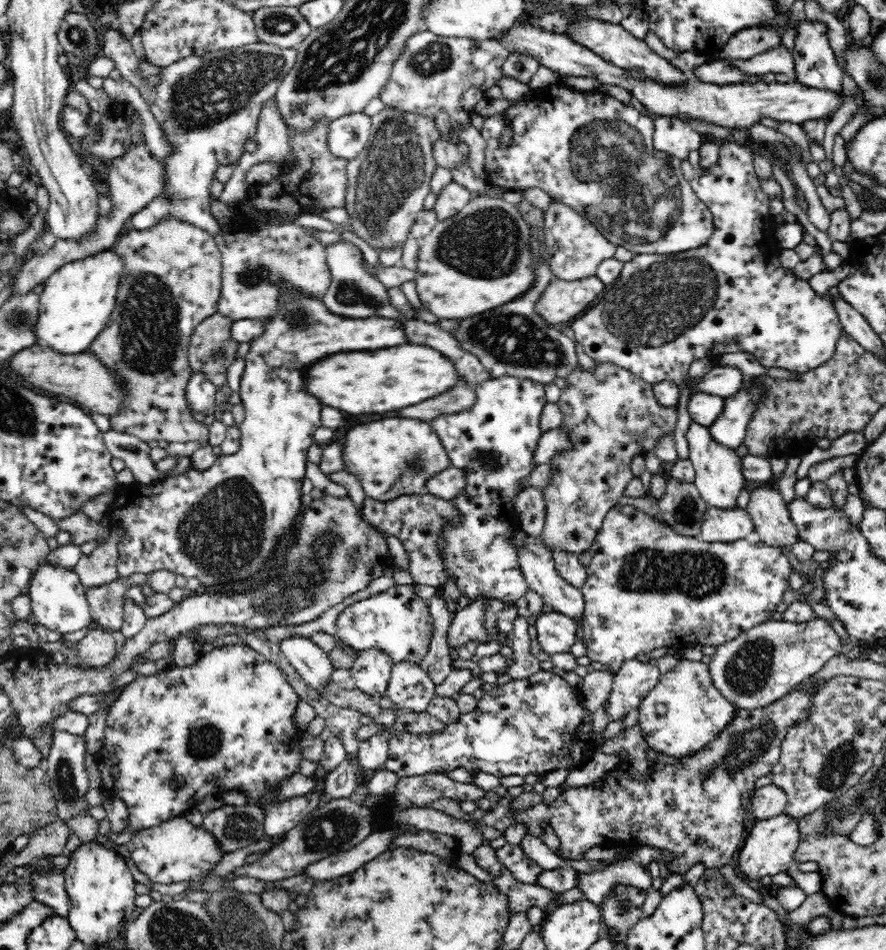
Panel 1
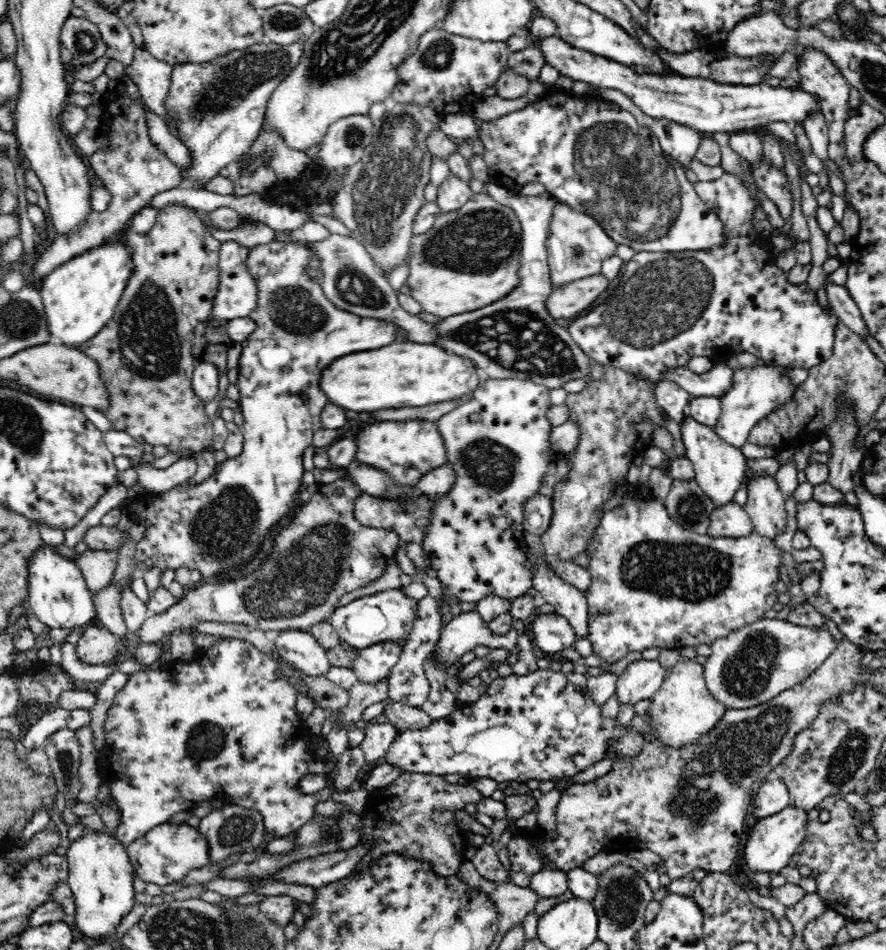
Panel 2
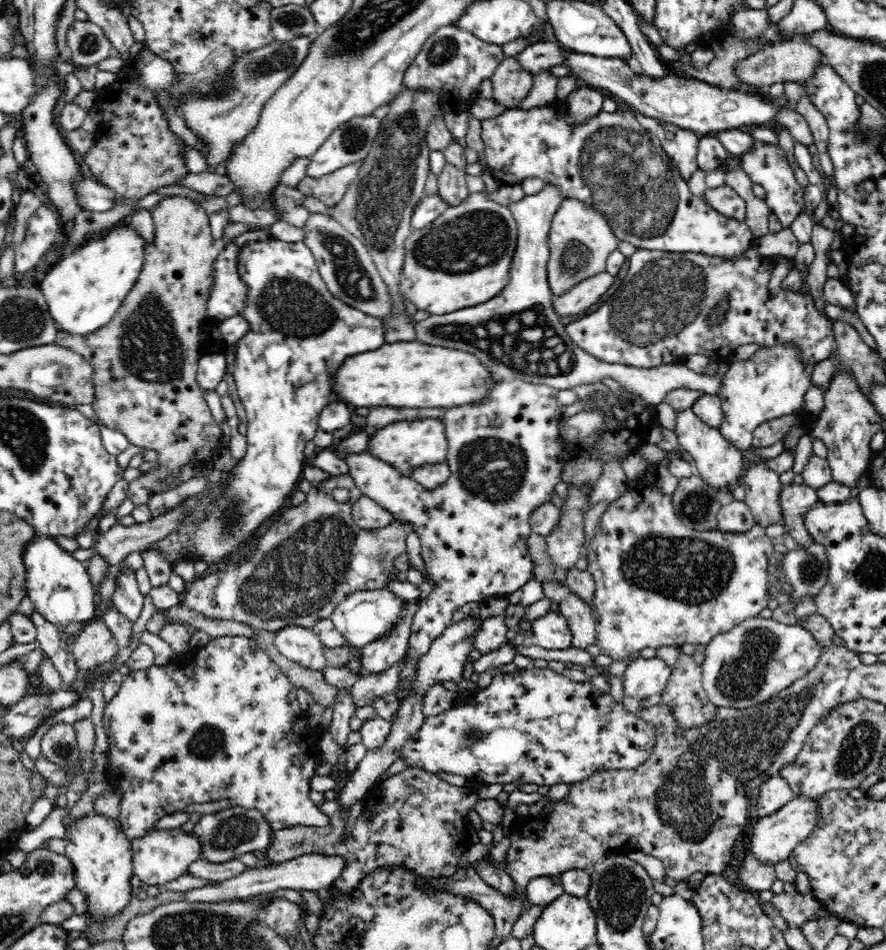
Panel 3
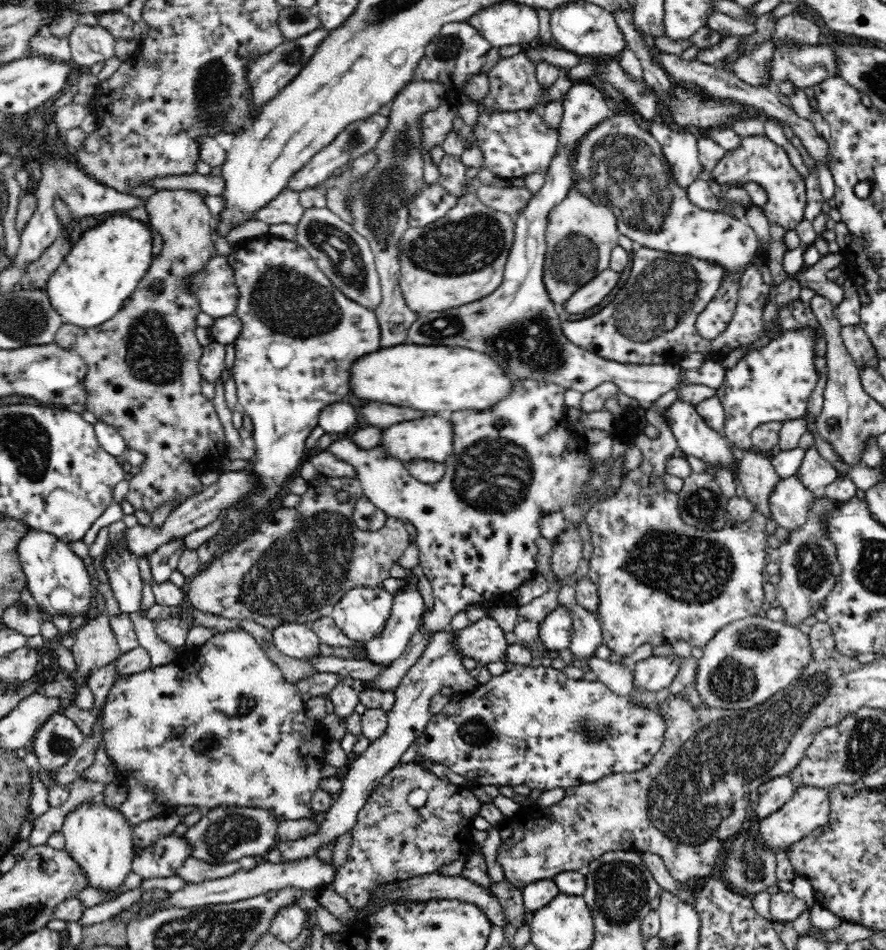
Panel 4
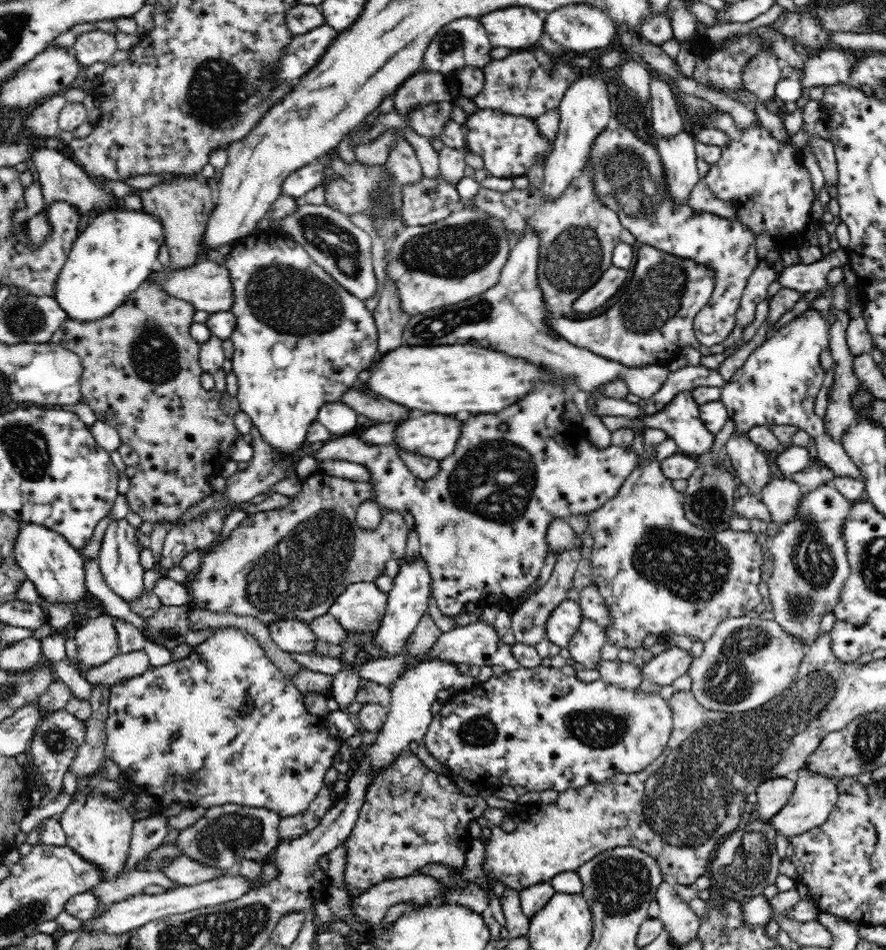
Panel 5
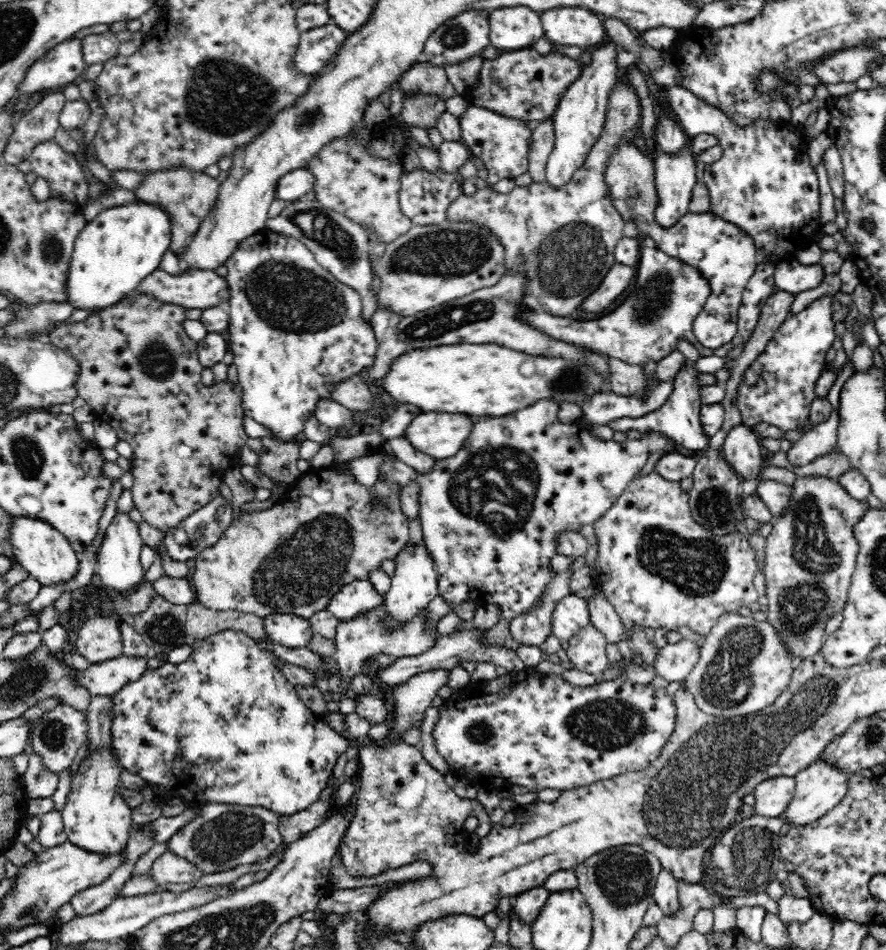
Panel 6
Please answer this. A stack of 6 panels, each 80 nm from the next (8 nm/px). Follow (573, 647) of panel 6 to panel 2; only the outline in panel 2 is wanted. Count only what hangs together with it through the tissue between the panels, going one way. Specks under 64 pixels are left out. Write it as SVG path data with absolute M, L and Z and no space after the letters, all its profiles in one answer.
M550 560L530 563L532 588L539 592L541 602L552 604L556 613L570 621L578 638L586 638L589 615L586 595L575 586L565 583L552 567L554 560Z

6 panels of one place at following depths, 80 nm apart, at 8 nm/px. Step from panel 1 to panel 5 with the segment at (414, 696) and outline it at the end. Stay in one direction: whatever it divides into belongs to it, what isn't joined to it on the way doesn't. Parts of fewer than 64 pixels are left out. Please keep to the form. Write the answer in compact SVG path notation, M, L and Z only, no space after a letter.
M539 381L528 394L524 394L522 399L519 399L514 404L509 404L503 410L495 414L478 414L478 415L461 415L462 429L460 438L454 453L444 460L440 461L441 470L432 478L419 483L416 476L410 473L406 464L399 457L399 452L392 444L368 446L358 437L353 434L348 436L337 436L328 441L325 446L318 451L314 456L316 461L322 460L346 460L347 462L354 462L364 466L370 474L368 482L371 485L372 493L374 493L374 502L380 506L381 509L388 509L388 511L396 511L398 513L406 512L413 516L415 522L415 532L418 534L420 549L419 556L422 557L428 573L430 573L430 584L432 587L432 594L436 598L437 606L440 613L444 616L454 617L463 612L465 605L469 602L499 604L504 602L508 606L517 608L523 603L522 594L528 590L530 584L536 582L540 568L544 566L544 559L548 555L549 545L546 541L546 528L552 522L552 518L568 519L570 514L590 514L602 504L608 502L610 498L616 496L616 492L623 486L623 483L628 479L629 475L633 473L639 466L636 454L632 452L632 448L620 448L620 446L610 446L606 450L597 450L587 439L586 431L581 426L572 426L563 420L562 414L565 408L565 401L568 399L568 394L564 387L555 384L555 381L543 382Z

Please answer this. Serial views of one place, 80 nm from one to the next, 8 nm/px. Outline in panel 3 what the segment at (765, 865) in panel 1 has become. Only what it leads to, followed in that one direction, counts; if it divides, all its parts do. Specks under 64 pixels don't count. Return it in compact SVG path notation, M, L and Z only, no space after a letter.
M795 797L774 814L759 817L750 836L750 855L754 861L764 865L774 865L788 860L790 853L808 838L818 817L818 800Z

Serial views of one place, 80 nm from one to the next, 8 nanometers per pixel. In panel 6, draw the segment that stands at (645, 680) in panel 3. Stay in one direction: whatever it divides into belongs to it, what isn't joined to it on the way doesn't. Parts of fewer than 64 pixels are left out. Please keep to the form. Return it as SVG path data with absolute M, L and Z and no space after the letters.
M682 637L680 642L668 643L659 649L653 662L654 673L668 683L684 681L698 658L698 646L692 640Z

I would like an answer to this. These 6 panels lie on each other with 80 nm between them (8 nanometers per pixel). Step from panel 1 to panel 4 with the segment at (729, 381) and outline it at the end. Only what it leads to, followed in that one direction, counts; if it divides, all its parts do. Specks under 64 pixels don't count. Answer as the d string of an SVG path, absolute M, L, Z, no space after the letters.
M589 79L575 82L561 103L563 116L558 129L563 147L550 163L542 188L513 217L515 237L506 261L502 284L480 302L466 303L466 306L454 310L419 313L409 328L409 342L424 346L462 346L478 350L482 354L490 354L490 358L494 358L500 366L506 366L516 380L554 383L565 390L584 393L604 382L613 382L624 394L635 399L640 408L654 408L663 394L685 384L684 369L673 364L622 364L577 347L563 333L562 306L550 300L544 286L548 219L552 210L564 201L569 189L572 189L572 148L576 146L578 138L608 118L609 104L599 86Z

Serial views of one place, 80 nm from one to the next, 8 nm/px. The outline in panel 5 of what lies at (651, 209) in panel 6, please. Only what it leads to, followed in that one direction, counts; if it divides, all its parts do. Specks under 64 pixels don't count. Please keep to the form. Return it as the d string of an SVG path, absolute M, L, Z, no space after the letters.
M613 121L594 136L584 168L592 171L592 187L597 200L619 216L622 228L634 235L637 243L715 270L713 293L693 318L693 330L704 346L726 340L734 328L735 314L748 276L760 261L755 245L757 234L738 218L727 219L694 210L687 203L676 203L668 190L656 143L638 137L626 123Z

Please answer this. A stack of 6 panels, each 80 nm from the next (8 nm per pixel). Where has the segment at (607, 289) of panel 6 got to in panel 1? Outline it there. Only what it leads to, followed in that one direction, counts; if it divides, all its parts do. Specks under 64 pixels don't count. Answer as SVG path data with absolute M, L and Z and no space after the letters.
M596 275L577 281L553 277L534 302L534 311L549 325L554 326L584 313L588 304L604 290L605 284Z

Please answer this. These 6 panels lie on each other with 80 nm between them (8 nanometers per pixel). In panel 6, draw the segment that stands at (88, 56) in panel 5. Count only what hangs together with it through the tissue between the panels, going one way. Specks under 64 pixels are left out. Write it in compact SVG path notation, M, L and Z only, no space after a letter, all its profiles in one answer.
M111 31L90 34L80 39L80 49L84 63L87 66L97 63L106 63L108 60L117 57L120 42L116 39L116 33Z

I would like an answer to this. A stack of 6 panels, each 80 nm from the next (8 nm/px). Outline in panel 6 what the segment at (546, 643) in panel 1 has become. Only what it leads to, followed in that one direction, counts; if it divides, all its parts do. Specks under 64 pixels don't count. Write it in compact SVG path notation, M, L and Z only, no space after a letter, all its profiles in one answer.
M570 593L558 601L553 612L551 634L560 642L569 640L581 629L590 624L586 599Z

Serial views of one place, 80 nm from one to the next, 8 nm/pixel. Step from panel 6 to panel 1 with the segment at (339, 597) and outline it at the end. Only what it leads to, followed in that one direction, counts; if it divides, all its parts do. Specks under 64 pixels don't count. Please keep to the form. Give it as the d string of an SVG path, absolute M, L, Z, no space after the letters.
M414 583L394 584L388 590L372 594L368 599L346 607L337 620L336 637L358 652L380 649L390 656L392 665L403 662L419 665L429 653L434 632L433 618L427 602L416 593Z

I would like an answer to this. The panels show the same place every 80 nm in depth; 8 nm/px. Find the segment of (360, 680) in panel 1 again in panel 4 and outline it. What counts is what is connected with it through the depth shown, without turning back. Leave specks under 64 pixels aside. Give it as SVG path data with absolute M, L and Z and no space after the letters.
M412 575L404 580L406 587L394 595L386 628L376 638L364 643L365 658L374 664L388 666L402 656L426 608Z

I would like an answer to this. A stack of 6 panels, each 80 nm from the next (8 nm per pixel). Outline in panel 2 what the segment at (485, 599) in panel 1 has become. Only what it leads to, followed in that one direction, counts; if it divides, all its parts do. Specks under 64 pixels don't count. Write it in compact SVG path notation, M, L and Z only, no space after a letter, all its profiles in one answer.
M474 606L472 610L462 611L448 622L441 632L435 652L437 658L450 666L448 669L453 672L458 667L458 658L468 650L474 650L476 646L506 648L514 653L516 642L518 632L514 628L505 635L494 634Z

